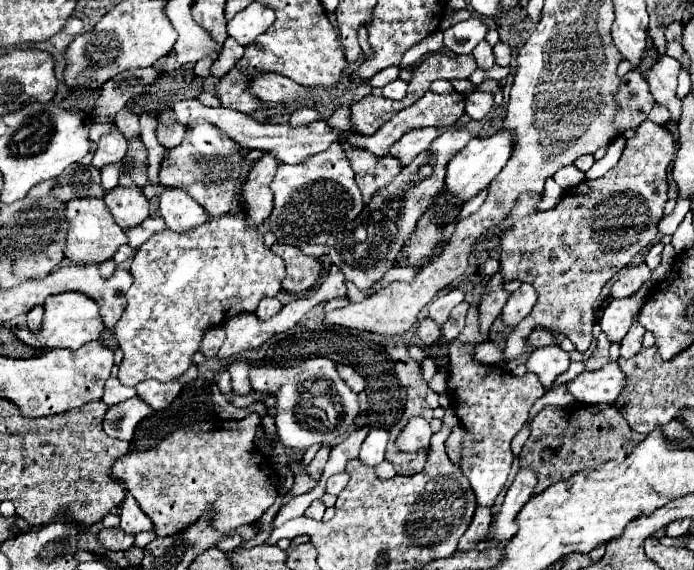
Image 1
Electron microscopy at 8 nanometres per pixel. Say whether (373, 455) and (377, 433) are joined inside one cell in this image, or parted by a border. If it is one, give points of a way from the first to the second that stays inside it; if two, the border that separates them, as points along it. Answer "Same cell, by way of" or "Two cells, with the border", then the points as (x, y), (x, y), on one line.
Same cell, by way of (376, 444)

